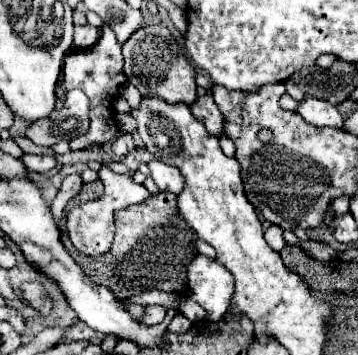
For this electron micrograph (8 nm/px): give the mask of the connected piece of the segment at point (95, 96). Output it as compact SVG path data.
M108 24L102 26L102 36L96 42L96 46L92 46L90 50L78 50L78 52L68 54L68 58L64 60L64 74L62 76L64 76L62 82L68 90L80 88L92 102L90 130L88 130L88 134L82 134L70 142L72 150L82 150L94 142L104 144L104 142L114 140L120 134L120 130L118 130L118 124L116 124L114 114L112 114L112 102L114 102L114 96L118 96L120 88L124 86L126 78L124 78L124 70L122 70L120 44L118 44L118 40Z

